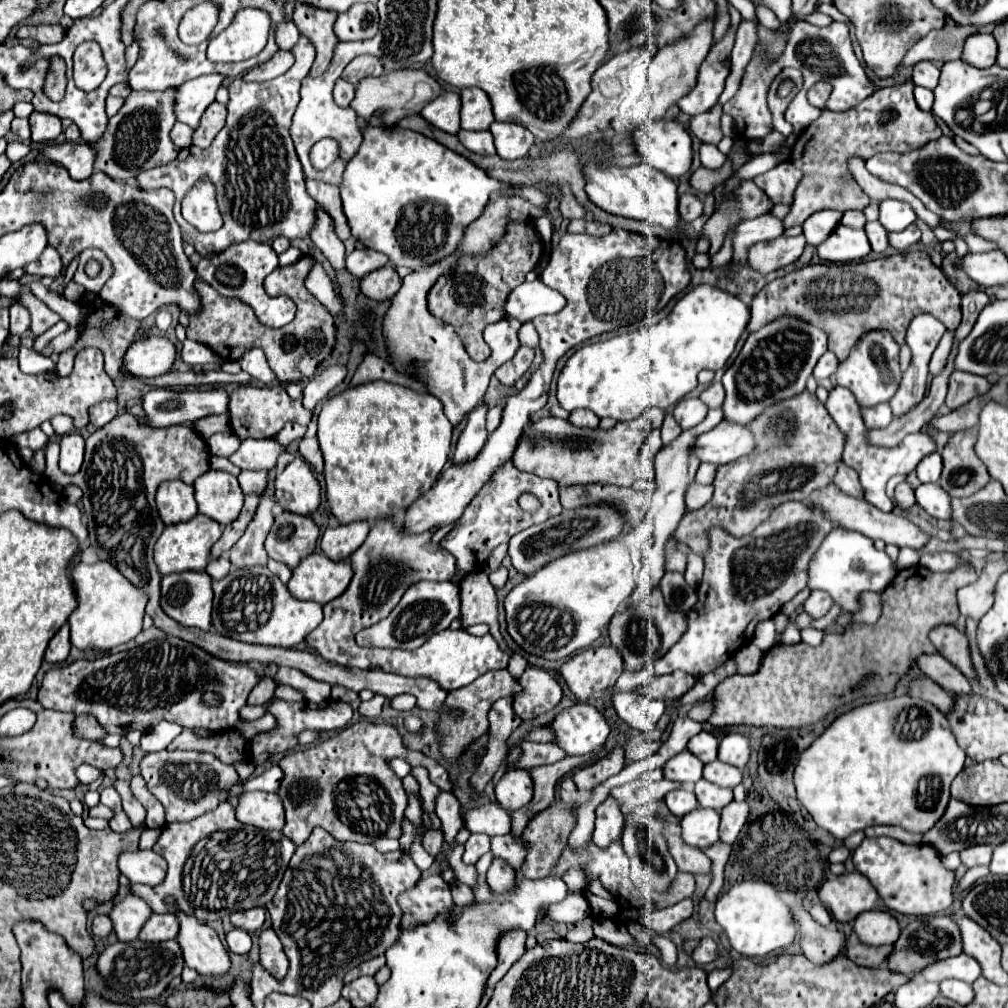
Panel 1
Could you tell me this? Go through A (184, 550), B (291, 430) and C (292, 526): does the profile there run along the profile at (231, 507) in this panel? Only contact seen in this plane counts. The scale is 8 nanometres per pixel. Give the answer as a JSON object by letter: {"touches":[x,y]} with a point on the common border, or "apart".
{"A":{"touches":[210,518]},"B":"apart","C":"apart"}

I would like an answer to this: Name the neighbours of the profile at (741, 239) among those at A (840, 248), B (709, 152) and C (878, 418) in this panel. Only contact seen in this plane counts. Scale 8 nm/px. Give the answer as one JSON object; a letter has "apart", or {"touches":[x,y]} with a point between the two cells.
{"A":"apart","B":"apart","C":"apart"}

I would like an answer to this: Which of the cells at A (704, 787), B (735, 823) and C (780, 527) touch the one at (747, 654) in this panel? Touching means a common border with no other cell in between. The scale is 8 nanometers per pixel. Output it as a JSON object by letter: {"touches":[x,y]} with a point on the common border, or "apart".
{"A":"apart","B":"apart","C":{"touches":[740,648]}}

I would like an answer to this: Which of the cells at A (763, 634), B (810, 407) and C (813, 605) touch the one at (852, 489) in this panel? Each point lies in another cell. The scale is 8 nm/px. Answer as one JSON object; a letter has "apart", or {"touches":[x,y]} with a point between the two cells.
{"A":"apart","B":{"touches":[835,471]},"C":"apart"}

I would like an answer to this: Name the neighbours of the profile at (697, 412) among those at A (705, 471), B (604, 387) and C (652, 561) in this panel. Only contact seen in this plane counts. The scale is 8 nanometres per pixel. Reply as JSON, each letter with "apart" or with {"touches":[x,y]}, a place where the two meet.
{"A":"apart","B":{"touches":[675,405]},"C":{"touches":[699,423]}}

